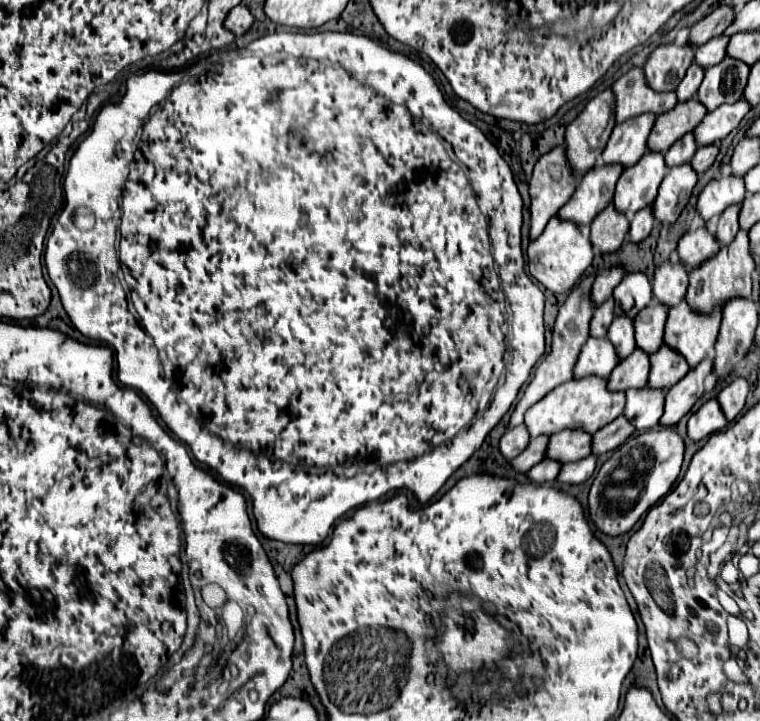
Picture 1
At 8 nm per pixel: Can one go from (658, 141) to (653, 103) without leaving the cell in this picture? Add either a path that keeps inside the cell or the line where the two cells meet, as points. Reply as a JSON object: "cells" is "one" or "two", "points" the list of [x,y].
{"cells":"two","points":[[656,116],[667,113],[667,111],[670,111],[675,105],[677,105],[678,102]]}

